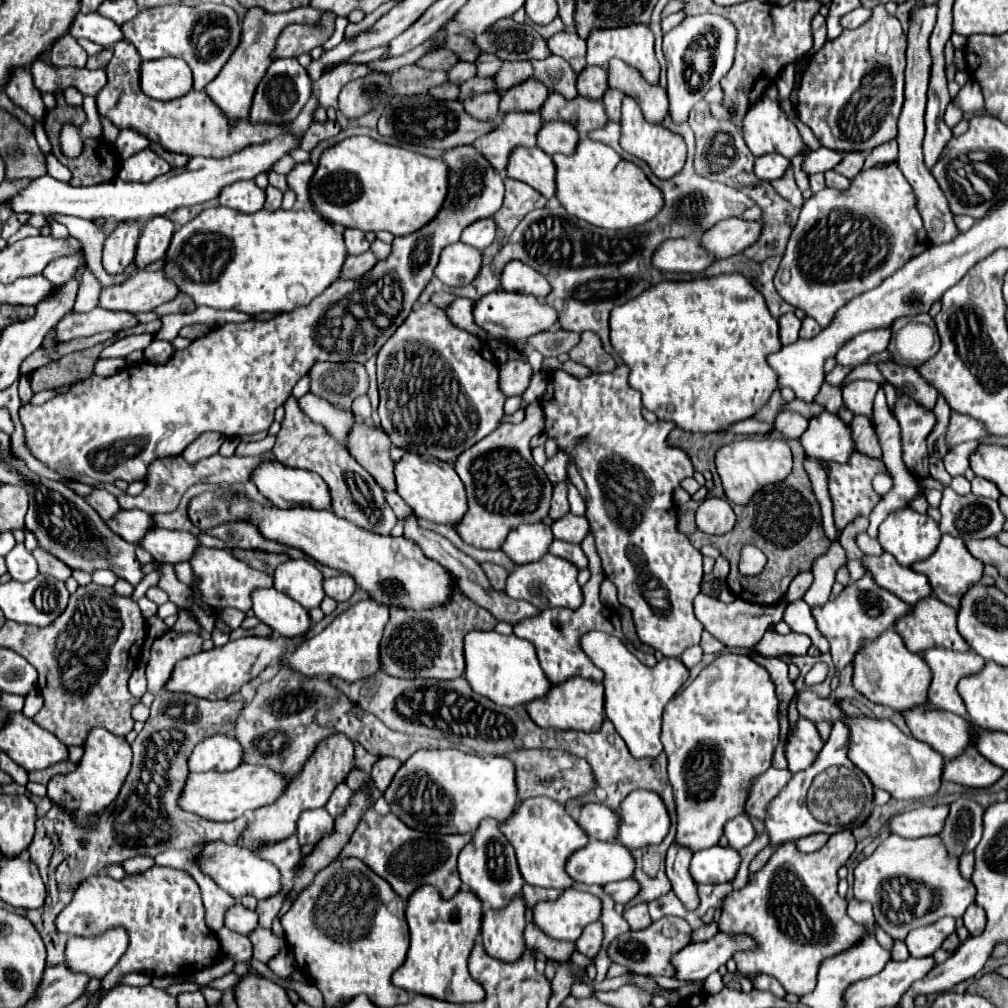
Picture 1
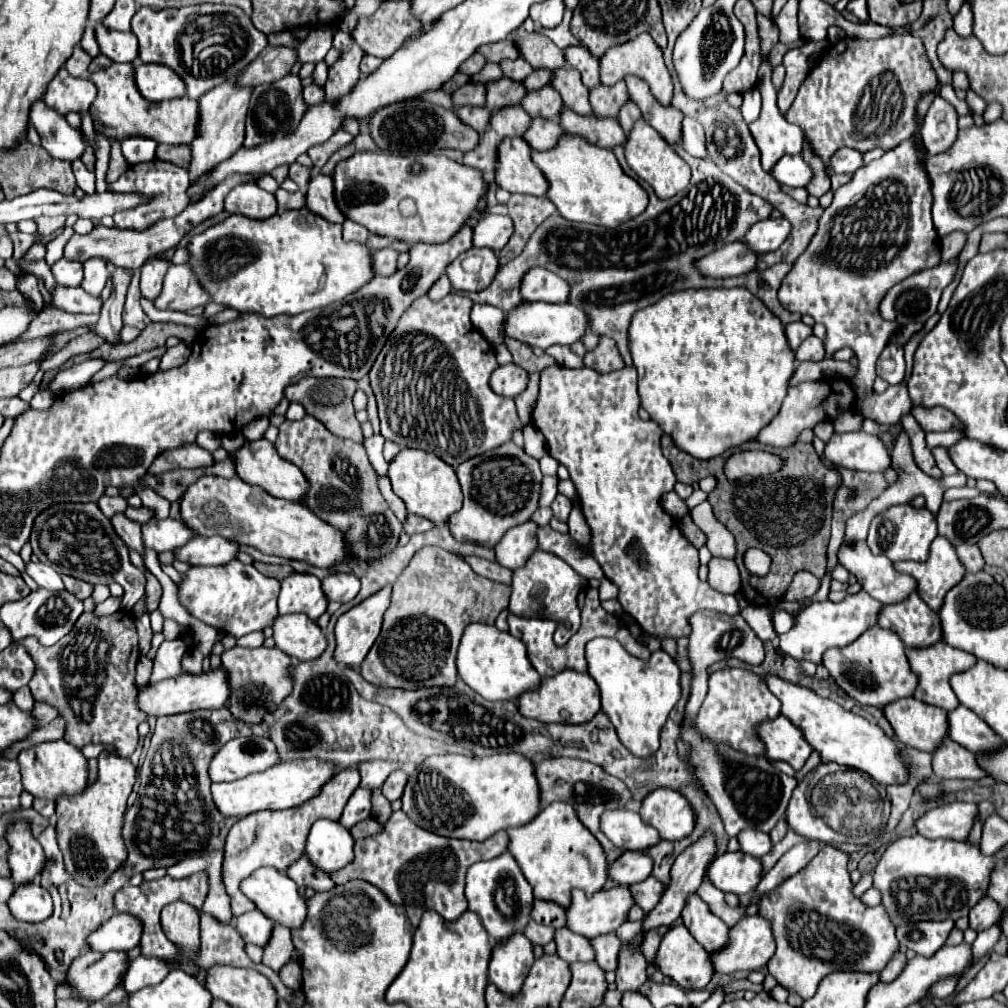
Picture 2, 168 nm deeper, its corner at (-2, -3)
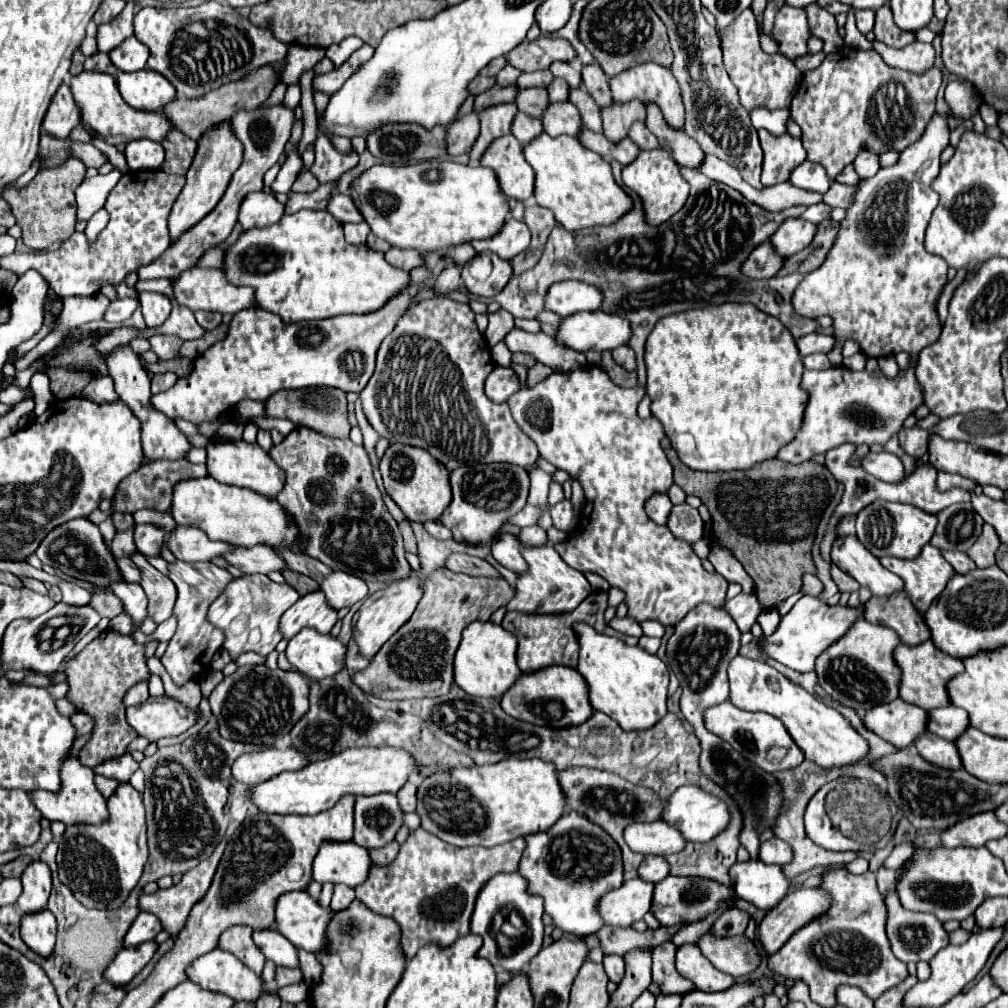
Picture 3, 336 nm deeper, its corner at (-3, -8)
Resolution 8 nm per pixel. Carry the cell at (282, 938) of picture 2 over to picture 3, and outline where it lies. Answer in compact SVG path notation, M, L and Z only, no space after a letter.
M277 967L275 971L275 981L279 987L285 987L285 985L291 985L291 983L299 983L303 977L301 977L301 971L299 969L291 969L291 967Z

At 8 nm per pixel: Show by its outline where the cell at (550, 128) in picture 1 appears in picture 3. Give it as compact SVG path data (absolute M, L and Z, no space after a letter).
M517 113L511 131L513 131L513 135L517 137L517 141L519 141L521 145L527 145L531 139L535 139L535 137L539 137L539 135L543 133L541 119L529 117L529 115L525 115L525 113Z

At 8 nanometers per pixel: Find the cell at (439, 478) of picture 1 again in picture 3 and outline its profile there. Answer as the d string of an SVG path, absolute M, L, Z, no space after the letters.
M391 443L379 463L385 491L391 499L401 507L409 521L425 523L425 521L439 521L445 507L451 503L451 485L449 485L449 471L439 463L433 455L419 447Z

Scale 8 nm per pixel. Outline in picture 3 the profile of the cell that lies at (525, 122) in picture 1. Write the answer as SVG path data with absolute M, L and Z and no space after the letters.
M501 103L501 105L489 107L489 109L479 113L481 135L479 135L479 139L475 141L475 145L469 153L469 165L479 165L483 153L487 151L487 147L497 137L503 137L503 135L511 133L511 123L513 123L515 115L517 115L515 103Z

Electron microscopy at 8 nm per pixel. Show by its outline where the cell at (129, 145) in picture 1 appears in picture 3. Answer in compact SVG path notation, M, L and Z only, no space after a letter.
M139 139L131 141L125 147L125 159L131 171L145 171L145 169L159 169L163 163L163 147L161 143Z

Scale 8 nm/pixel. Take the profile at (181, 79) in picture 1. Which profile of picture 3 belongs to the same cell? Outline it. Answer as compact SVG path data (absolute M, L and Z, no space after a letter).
M151 69L119 73L117 83L123 99L141 111L161 111L163 103L171 103L171 99L177 95L175 87L171 87L163 75Z

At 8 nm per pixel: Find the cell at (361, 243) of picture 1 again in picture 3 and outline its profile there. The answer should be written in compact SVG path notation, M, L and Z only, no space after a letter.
M365 221L363 223L357 223L357 225L345 223L343 227L345 227L345 239L347 239L347 243L351 243L351 245L365 243L365 239L369 235L369 225Z

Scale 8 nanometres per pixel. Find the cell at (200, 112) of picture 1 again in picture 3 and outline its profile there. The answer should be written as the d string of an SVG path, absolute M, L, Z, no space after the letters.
M83 71L81 75L75 75L69 79L69 87L73 91L73 97L77 105L81 107L81 123L85 129L89 129L95 135L101 137L113 137L115 143L129 143L135 139L151 139L151 141L163 141L167 137L167 131L171 131L171 123L163 119L163 111L147 113L133 109L127 105L117 89L115 77L97 73L97 71Z

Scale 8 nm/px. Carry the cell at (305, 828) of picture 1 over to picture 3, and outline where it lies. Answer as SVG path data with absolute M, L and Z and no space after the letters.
M353 841L347 843L321 843L313 859L313 881L317 883L343 883L357 887L367 879L371 859L365 847Z

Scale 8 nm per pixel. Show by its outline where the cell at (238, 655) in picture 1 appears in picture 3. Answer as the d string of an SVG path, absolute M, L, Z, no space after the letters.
M167 695L149 697L143 705L127 707L129 725L149 741L187 731L199 719L199 709L191 709Z

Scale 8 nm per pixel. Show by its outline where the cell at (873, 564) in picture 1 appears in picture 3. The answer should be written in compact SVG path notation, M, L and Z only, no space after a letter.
M855 535L849 537L837 537L831 549L833 563L847 575L851 575L861 587L867 587L873 597L887 597L899 593L903 589L903 581L887 571L871 551L855 539Z

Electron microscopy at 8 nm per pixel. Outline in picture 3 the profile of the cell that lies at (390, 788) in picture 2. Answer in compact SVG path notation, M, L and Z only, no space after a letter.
M407 781L407 787L403 787L403 791L397 791L397 799L399 799L399 807L403 811L415 811L415 803L417 803L417 785Z

